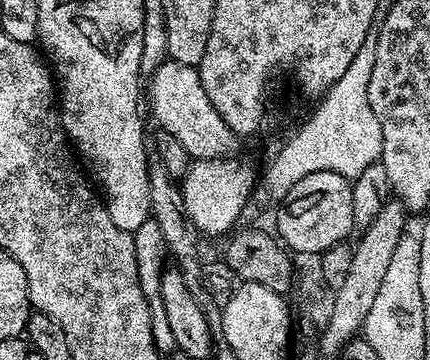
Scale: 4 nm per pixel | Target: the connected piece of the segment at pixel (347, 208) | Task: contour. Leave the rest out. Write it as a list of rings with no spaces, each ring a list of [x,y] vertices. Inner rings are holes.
[[[314,172],[310,176],[302,176],[294,188],[288,190],[288,195],[278,203],[276,214],[276,230],[279,241],[289,251],[300,254],[313,254],[319,256],[329,250],[334,244],[345,241],[348,233],[354,230],[354,196],[352,184],[338,172]]]

